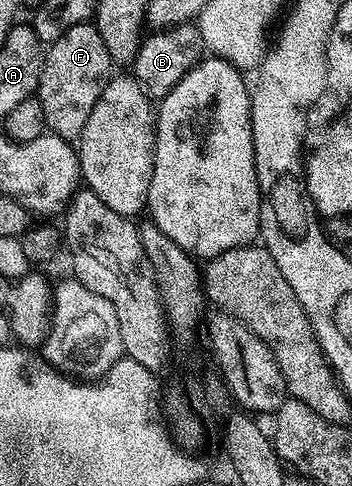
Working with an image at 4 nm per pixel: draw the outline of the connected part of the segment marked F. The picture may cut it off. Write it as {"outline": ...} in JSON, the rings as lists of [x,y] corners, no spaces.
{"outline":[[[95,22],[74,25],[74,29],[66,29],[58,41],[47,44],[38,92],[45,128],[63,139],[79,140],[90,117],[90,109],[94,109],[98,97],[102,97],[102,89],[106,89],[113,74],[112,58],[106,53],[106,44],[102,42],[102,33],[98,33]]]}

